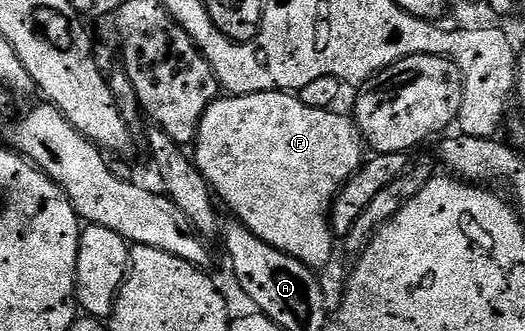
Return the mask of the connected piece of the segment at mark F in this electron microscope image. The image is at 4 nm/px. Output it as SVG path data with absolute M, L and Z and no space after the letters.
M264 91L263 93L251 93L250 95L234 95L232 97L218 97L214 103L210 103L209 108L203 113L197 129L195 146L191 151L192 158L198 170L201 171L202 177L206 179L212 188L212 194L218 200L222 199L227 206L233 210L232 214L259 241L303 261L307 266L314 269L321 269L321 266L328 261L333 255L333 242L335 236L331 226L331 208L336 200L337 194L341 191L341 186L360 169L363 162L361 147L363 151L363 140L361 133L357 129L357 124L348 114L340 115L336 109L325 110L323 108L311 108L305 105L296 94L287 91Z

